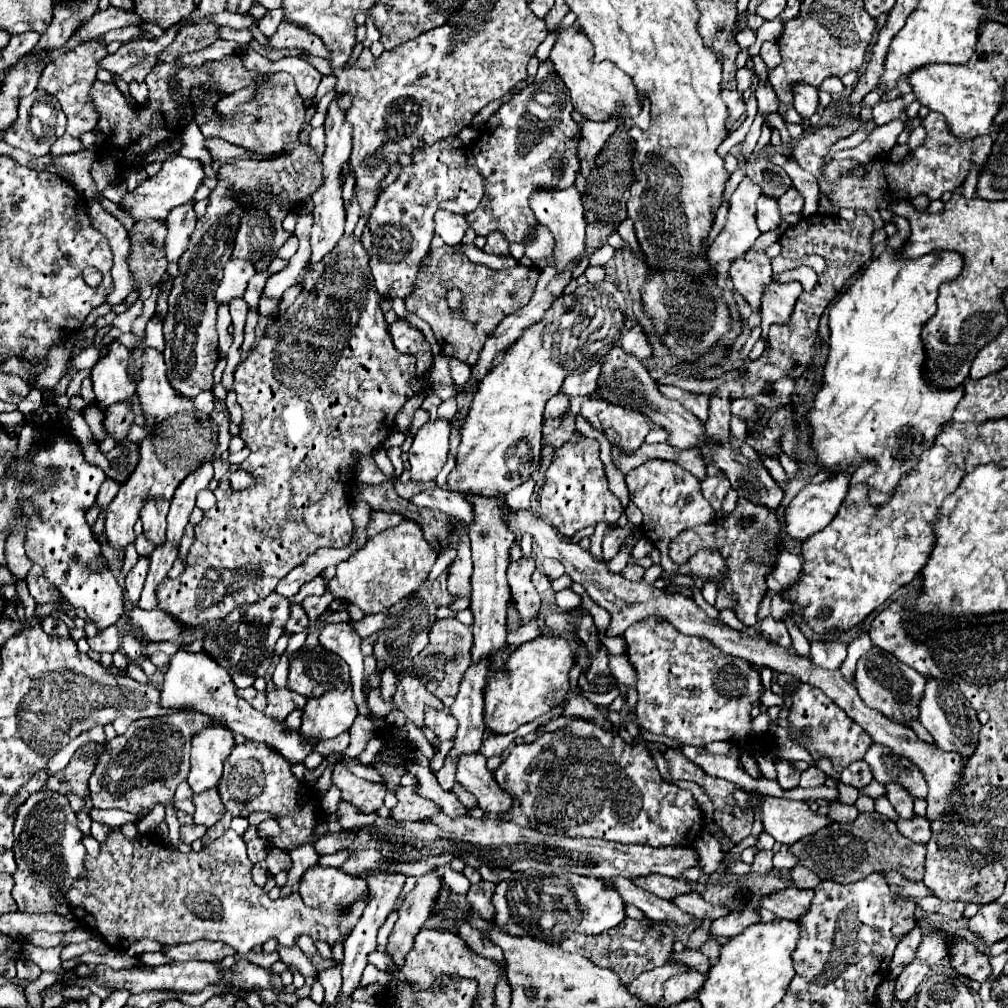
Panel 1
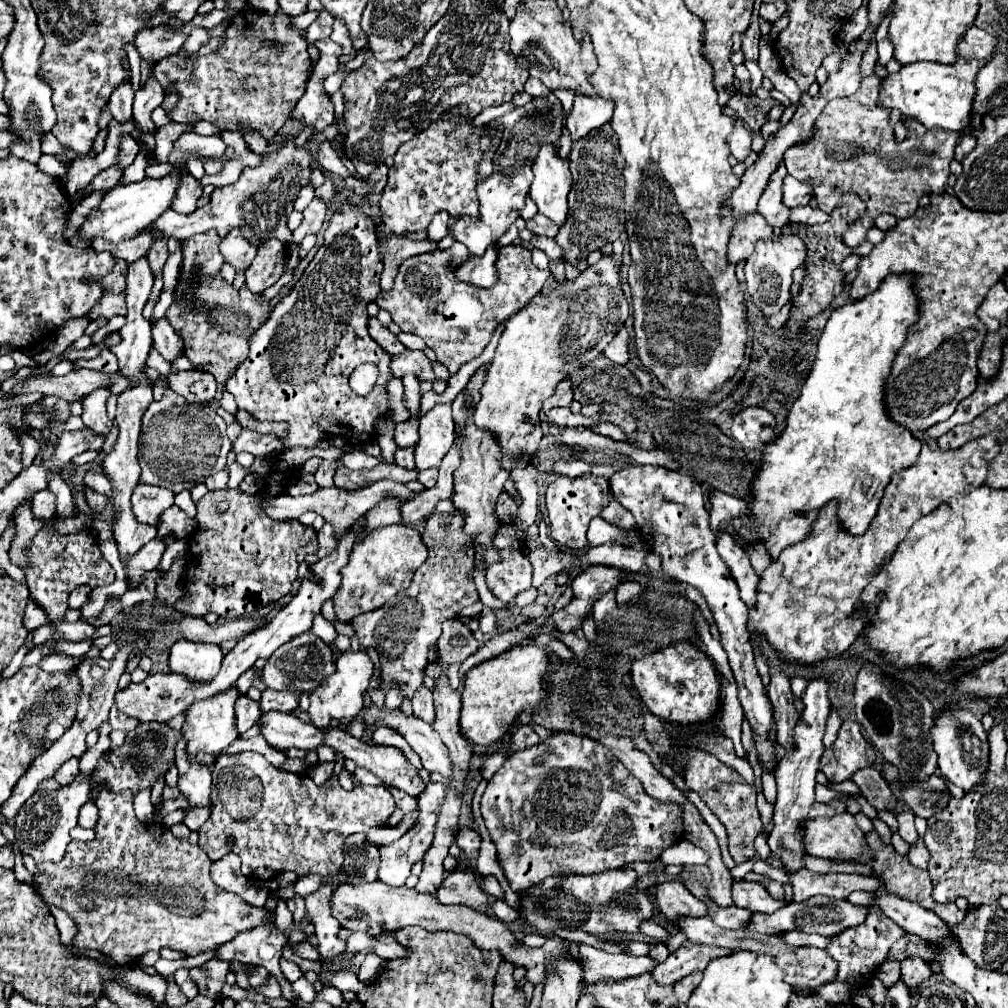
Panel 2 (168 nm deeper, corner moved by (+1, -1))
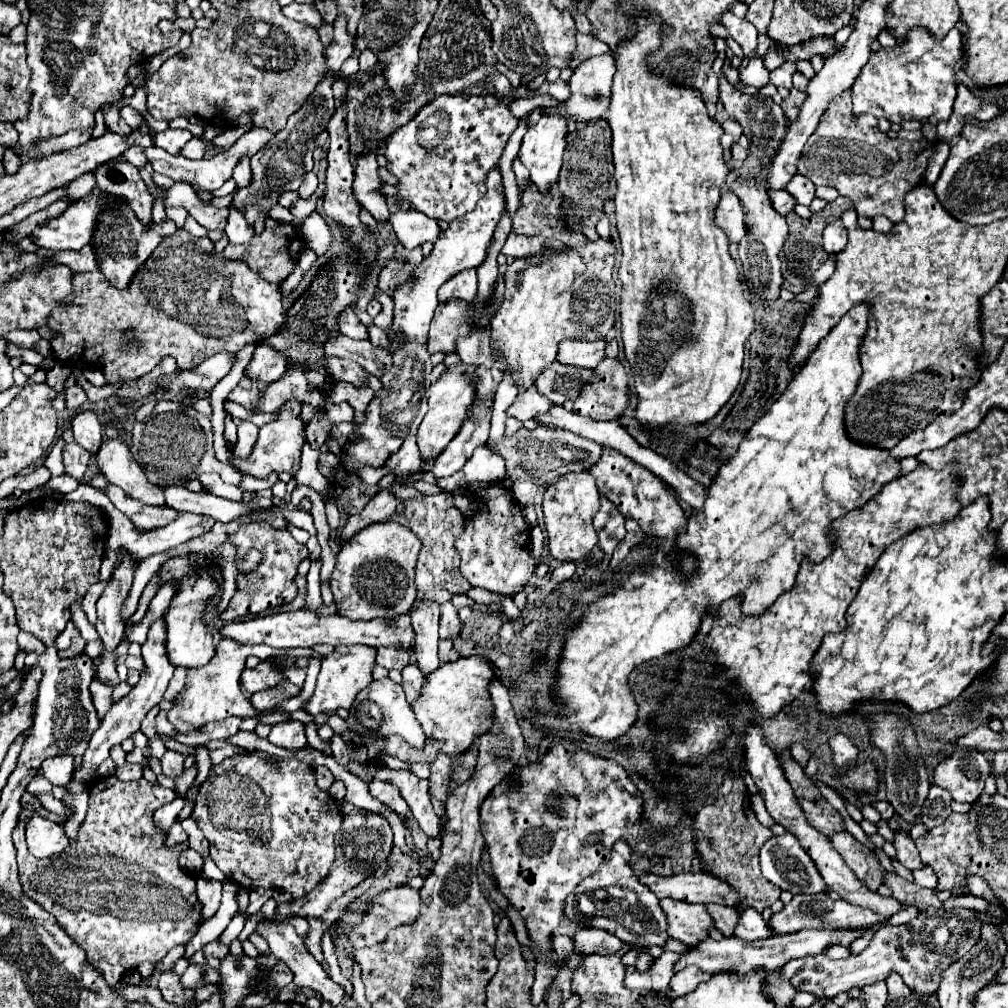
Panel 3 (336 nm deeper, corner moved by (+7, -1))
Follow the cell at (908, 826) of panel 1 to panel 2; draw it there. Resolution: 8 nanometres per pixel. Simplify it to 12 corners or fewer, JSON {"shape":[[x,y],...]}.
{"shape":[[923,838],[911,846],[907,856],[911,864],[927,868],[929,850]]}

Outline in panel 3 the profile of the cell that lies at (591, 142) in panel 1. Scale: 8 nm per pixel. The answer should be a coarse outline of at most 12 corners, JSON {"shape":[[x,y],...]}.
{"shape":[[611,54],[581,62],[569,82],[567,118],[589,122],[609,108]]}

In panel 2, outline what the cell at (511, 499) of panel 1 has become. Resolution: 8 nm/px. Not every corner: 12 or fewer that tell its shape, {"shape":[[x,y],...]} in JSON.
{"shape":[[509,492],[497,500],[497,514],[503,524],[513,522],[517,504]]}

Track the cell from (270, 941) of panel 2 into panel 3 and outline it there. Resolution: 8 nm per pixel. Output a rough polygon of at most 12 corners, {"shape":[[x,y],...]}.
{"shape":[[379,814],[343,816],[329,878],[279,904],[273,920],[321,916],[389,856],[393,832]]}

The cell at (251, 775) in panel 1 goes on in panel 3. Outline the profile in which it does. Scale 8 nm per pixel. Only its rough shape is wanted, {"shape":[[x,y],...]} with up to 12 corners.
{"shape":[[243,752],[191,818],[243,888],[327,878],[339,802],[311,766]]}

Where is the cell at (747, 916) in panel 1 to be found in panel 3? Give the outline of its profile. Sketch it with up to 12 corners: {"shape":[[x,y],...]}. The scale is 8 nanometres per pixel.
{"shape":[[797,894],[769,920],[773,934],[869,928],[873,910]]}

